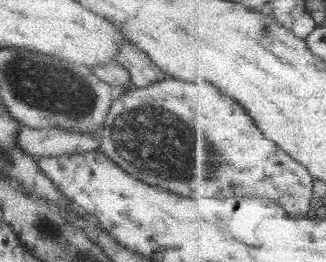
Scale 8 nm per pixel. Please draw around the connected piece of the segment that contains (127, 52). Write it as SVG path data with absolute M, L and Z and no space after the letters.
M123 40L119 44L119 52L113 60L129 71L132 86L149 86L165 78L165 72L159 70L149 59L149 55L131 41Z

